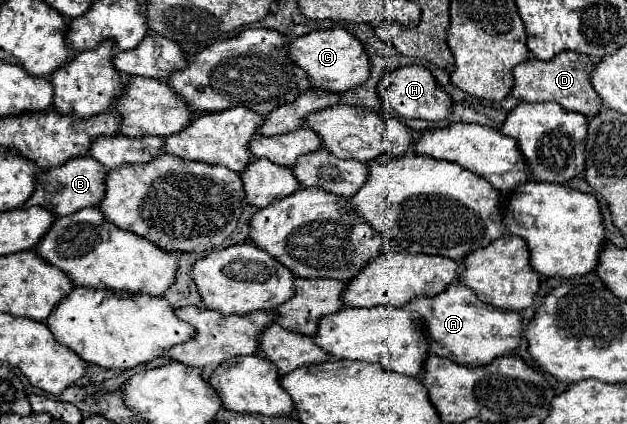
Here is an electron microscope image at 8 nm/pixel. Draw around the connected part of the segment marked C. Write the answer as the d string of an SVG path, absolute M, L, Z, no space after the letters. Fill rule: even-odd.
M323 29L323 31L311 31L307 35L295 37L291 43L285 45L287 55L291 61L295 61L309 77L313 87L321 87L323 91L331 93L345 93L349 89L355 89L357 85L365 83L369 77L369 59L361 47L361 43L345 29Z

